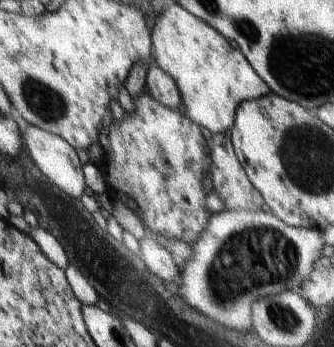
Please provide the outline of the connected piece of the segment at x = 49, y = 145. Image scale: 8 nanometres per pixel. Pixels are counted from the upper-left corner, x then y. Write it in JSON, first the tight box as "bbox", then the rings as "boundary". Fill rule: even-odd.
{"bbox":[17,118,85,199],"boundary":[[[17,118],[19,134],[21,134],[23,145],[31,155],[33,162],[39,167],[39,170],[61,190],[71,198],[79,199],[85,192],[85,180],[81,170],[82,163],[73,146],[69,146],[63,138],[56,134],[44,131],[42,128],[33,126],[21,118]]]}

